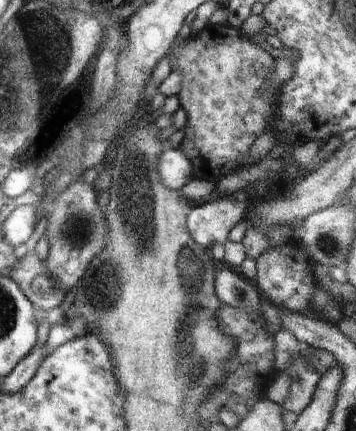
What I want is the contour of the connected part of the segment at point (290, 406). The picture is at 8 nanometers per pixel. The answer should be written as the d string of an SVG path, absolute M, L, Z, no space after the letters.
M298 354L286 372L290 374L292 382L289 396L282 404L283 410L299 415L311 401L321 375L314 371L313 367L306 366L301 354Z

